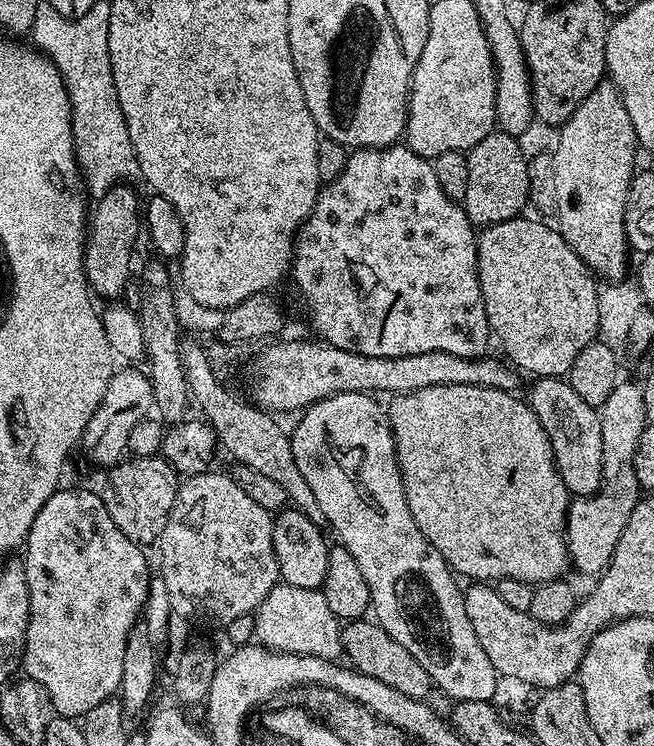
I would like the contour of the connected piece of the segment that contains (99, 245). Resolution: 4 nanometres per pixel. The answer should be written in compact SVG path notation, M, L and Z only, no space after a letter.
M117 186L109 190L102 198L95 201L91 209L86 239L84 242L84 273L88 279L88 287L104 302L112 302L124 292L128 284L128 275L132 272L132 251L136 248L136 239L142 236L142 200L139 200L128 186Z

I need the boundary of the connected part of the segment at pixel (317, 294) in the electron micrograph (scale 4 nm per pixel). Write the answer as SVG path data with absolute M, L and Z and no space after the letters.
M400 142L390 148L357 148L349 155L342 174L338 174L338 178L327 181L321 187L316 205L313 206L308 219L300 225L294 237L290 280L296 283L296 288L300 291L305 306L308 307L308 320L312 323L313 330L317 332L315 335L323 343L367 356L398 358L410 354L426 354L430 350L442 350L446 354L458 354L462 358L475 360L489 351L488 340L490 341L488 319L478 282L477 235L477 229L470 222L463 207L443 193L432 164L425 157L414 154L414 150Z

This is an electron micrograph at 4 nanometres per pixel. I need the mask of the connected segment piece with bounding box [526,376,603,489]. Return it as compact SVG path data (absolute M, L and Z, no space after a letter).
M542 376L533 384L536 385L533 386L532 393L526 396L526 400L531 404L538 422L542 422L542 430L546 430L556 468L565 484L573 489L591 489L594 484L592 475L595 477L598 472L597 465L592 465L592 456L600 458L603 454L599 411L582 402L582 398L578 398L578 394L574 394L574 390L568 385L567 379Z

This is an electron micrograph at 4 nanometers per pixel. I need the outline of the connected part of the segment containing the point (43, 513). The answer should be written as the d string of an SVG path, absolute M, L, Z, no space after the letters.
M66 488L56 491L46 502L46 506L42 506L42 510L38 510L38 518L34 518L34 526L28 531L27 547L22 552L26 582L30 586L30 622L24 639L22 672L27 679L33 680L34 683L38 683L44 688L53 709L61 717L82 718L90 710L94 710L94 706L113 699L119 693L122 682L122 654L126 654L128 636L132 633L134 625L141 619L144 604L147 602L150 571L148 572L148 560L144 557L145 549L130 542L130 539L126 538L126 535L122 534L122 530L114 524L110 514L107 513L99 491L79 492L76 488Z

